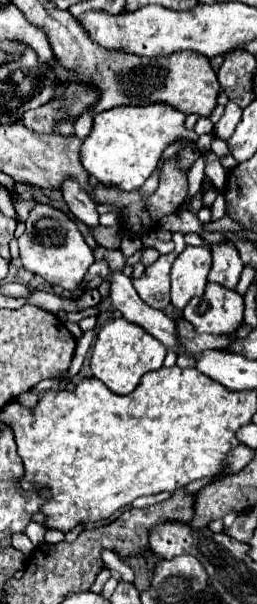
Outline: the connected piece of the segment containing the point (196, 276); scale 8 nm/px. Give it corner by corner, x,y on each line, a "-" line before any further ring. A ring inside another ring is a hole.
185,247
171,267
171,305
183,309
191,297
203,295
211,253
205,247

